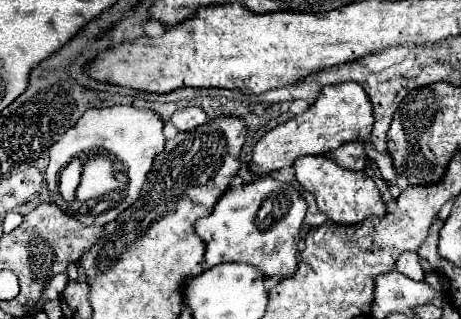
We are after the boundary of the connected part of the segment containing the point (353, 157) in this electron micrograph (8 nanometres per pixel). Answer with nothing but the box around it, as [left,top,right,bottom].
[325,141,367,171]

